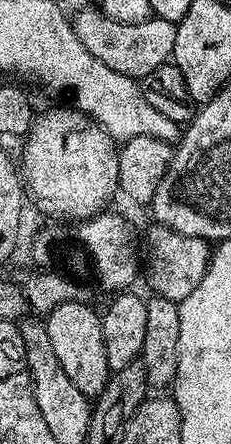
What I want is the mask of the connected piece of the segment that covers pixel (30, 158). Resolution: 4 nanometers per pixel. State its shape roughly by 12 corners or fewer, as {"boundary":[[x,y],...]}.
{"boundary":[[69,105],[36,116],[19,171],[57,221],[118,194],[118,144]]}

